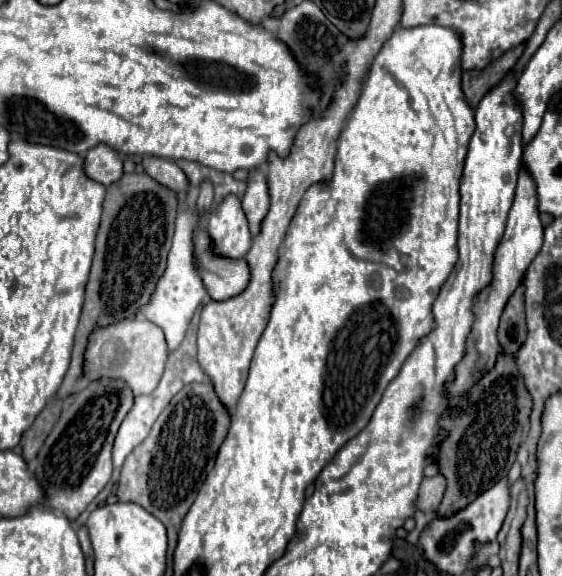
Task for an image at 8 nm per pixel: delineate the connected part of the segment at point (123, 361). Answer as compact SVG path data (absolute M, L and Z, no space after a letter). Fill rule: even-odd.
M123 319L115 325L97 329L89 337L85 351L85 375L89 379L99 377L121 377L129 383L135 395L151 393L161 381L161 371L169 359L169 347L165 347L165 335L147 319Z

